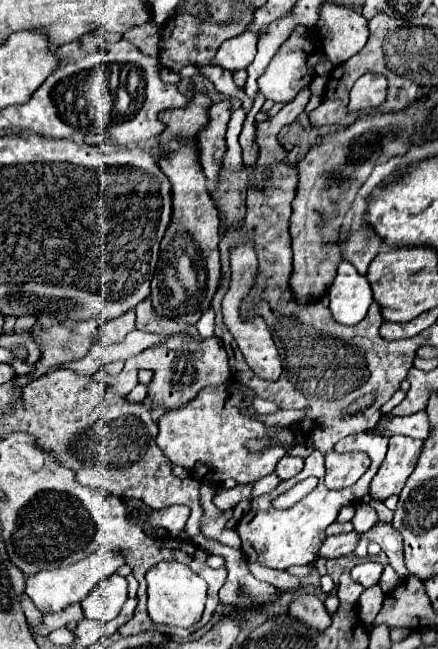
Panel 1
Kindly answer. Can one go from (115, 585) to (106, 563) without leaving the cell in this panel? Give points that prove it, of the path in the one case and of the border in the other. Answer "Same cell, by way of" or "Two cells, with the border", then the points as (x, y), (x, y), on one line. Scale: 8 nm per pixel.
Two cells, with the border (81, 603), (102, 580), (116, 573)

